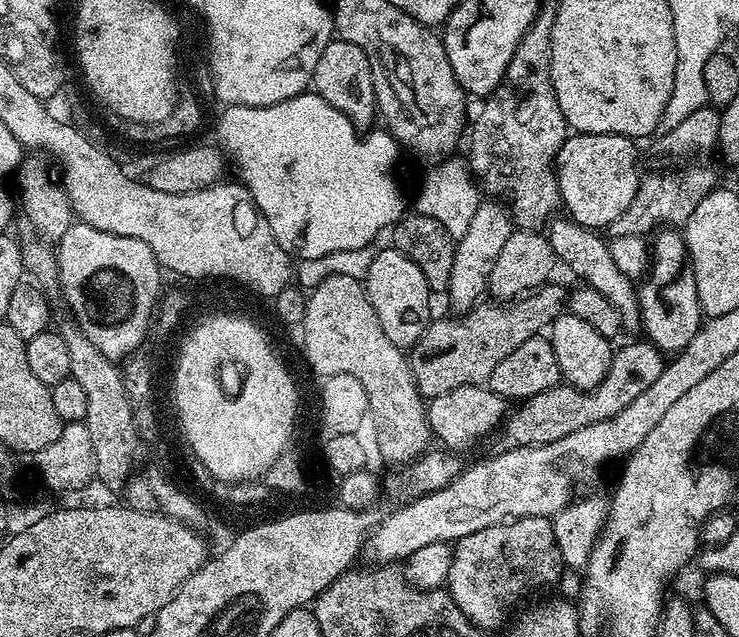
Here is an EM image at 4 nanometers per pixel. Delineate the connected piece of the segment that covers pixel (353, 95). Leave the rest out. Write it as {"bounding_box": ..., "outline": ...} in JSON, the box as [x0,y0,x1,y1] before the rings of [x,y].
{"bounding_box":[311,38,378,130],"outline":[[[339,38],[329,40],[326,50],[322,50],[322,58],[318,58],[318,66],[314,66],[311,87],[317,96],[330,102],[334,110],[342,110],[342,114],[350,118],[357,130],[373,127],[372,119],[377,119],[378,116],[374,78],[366,54],[362,54],[362,50],[354,46],[354,42],[346,42]]]}

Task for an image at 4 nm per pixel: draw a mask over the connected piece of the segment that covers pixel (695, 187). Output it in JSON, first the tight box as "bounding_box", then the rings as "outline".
{"bounding_box":[606,106,720,237],"outline":[[[706,106],[702,110],[694,110],[694,114],[690,114],[690,118],[678,122],[678,126],[674,126],[674,130],[660,132],[652,142],[652,153],[648,156],[649,172],[645,171],[641,175],[638,190],[634,194],[634,202],[630,202],[630,206],[626,206],[626,210],[622,214],[618,214],[618,218],[614,218],[614,222],[608,225],[606,232],[609,237],[647,237],[665,226],[682,226],[688,221],[690,214],[694,214],[698,202],[702,202],[702,198],[706,198],[706,194],[710,194],[712,189],[717,187],[716,160],[718,164],[720,147],[720,112],[717,109]]]}

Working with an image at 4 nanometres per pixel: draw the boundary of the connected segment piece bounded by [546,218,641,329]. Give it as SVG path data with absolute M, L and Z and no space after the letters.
M549 219L546 225L546 235L557 261L563 267L565 264L580 279L577 281L583 282L587 287L602 293L610 302L610 306L614 306L614 310L618 310L621 325L625 329L639 329L641 327L640 298L637 285L629 276L622 274L622 270L618 270L618 265L610 255L608 240L599 231L589 230L581 224L574 224L571 219L556 219Z

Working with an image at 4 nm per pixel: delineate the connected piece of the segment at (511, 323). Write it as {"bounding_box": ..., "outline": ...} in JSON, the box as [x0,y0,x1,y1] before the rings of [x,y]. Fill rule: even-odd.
{"bounding_box":[410,282,566,398],"outline":[[[549,282],[534,289],[527,296],[514,300],[477,303],[463,314],[453,315],[453,320],[433,319],[428,329],[420,335],[418,343],[410,349],[410,363],[414,382],[421,396],[431,398],[446,394],[458,386],[487,385],[494,366],[506,358],[526,338],[541,335],[562,315],[566,308],[566,288]]]}

